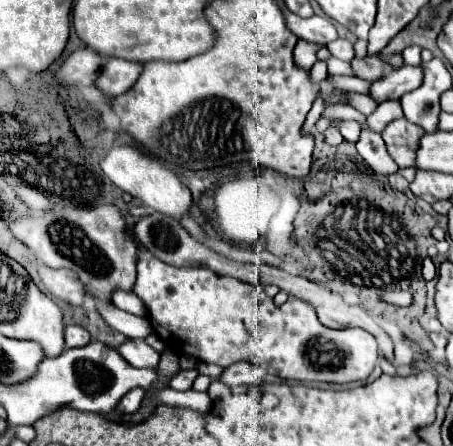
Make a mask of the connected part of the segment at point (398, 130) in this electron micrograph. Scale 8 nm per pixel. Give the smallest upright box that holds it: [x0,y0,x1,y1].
[383,120,425,168]

